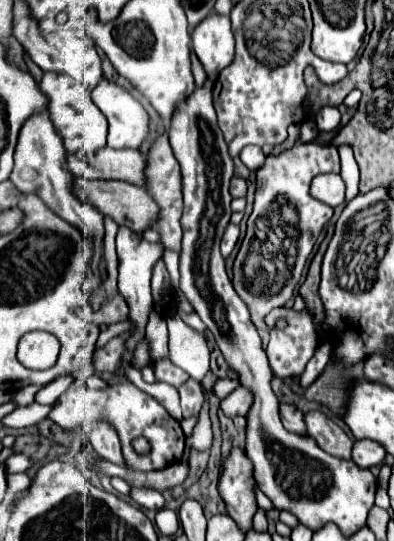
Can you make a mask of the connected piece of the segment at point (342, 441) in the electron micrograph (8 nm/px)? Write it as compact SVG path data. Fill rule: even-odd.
M310 410L304 414L304 422L308 436L314 438L324 452L342 460L350 460L354 440L348 438L348 434L336 422L332 422L324 412Z

